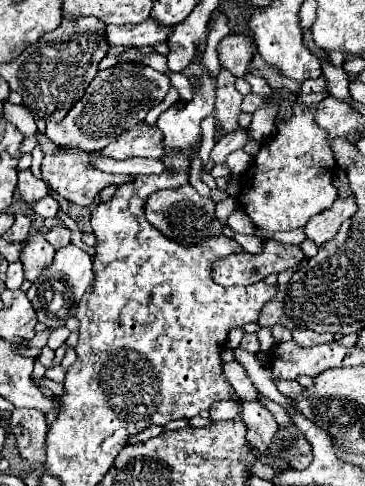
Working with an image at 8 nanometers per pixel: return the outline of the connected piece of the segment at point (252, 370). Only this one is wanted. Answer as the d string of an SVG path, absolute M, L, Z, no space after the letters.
M235 348L233 352L235 352L235 360L245 368L245 372L253 380L255 388L291 412L293 408L289 408L289 400L285 396L281 396L281 392L277 392L277 388L271 382L271 372L259 364L255 354L247 354L243 348Z

